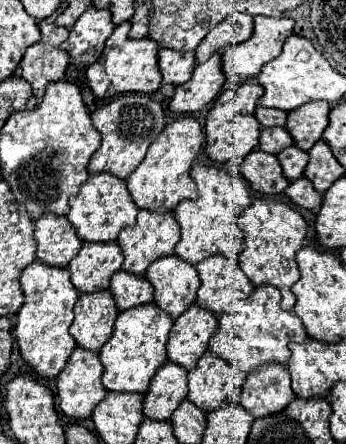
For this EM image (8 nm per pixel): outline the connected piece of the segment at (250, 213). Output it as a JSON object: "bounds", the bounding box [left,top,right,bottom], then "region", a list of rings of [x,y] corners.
{"bounds":[238,196,306,310],"region":[[[262,196],[252,200],[248,208],[244,208],[240,216],[240,228],[244,230],[244,244],[246,248],[242,250],[238,262],[244,274],[252,280],[252,284],[272,284],[280,290],[282,294],[282,308],[292,310],[296,296],[292,294],[292,284],[300,278],[298,266],[296,266],[296,252],[304,244],[306,236],[306,220],[298,210],[294,210],[290,204],[274,200],[272,196]]]}

